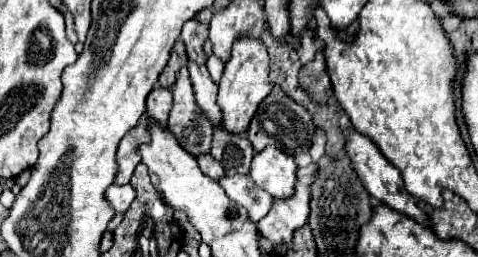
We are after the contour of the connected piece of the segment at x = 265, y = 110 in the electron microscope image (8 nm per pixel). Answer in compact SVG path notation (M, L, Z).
M274 85L272 93L260 103L256 115L250 121L250 127L246 131L246 137L250 139L254 151L262 151L266 145L276 145L276 147L284 147L284 141L280 141L280 137L276 135L268 135L264 131L264 127L284 127L284 131L288 131L288 153L296 155L296 153L306 153L312 145L312 137L314 137L314 123L310 113L298 105L294 99L290 99L278 85Z

